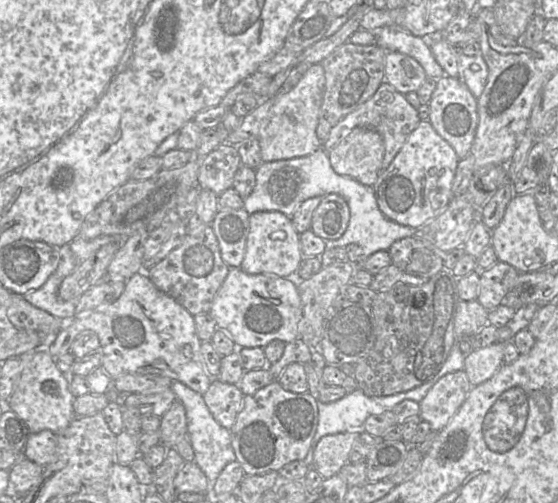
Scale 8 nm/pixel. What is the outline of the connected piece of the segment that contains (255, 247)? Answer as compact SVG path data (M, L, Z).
M279 211L250 214L246 251L240 268L247 274L275 274L283 278L295 275L303 259L299 237L291 217Z

